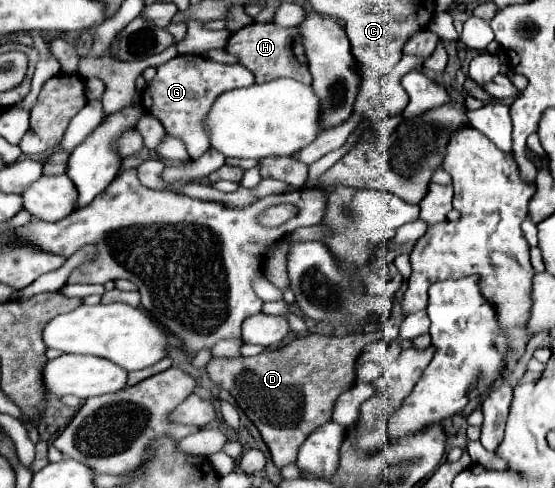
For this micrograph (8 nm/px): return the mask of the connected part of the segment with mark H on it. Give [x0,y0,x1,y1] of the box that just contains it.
[225,23,311,85]

